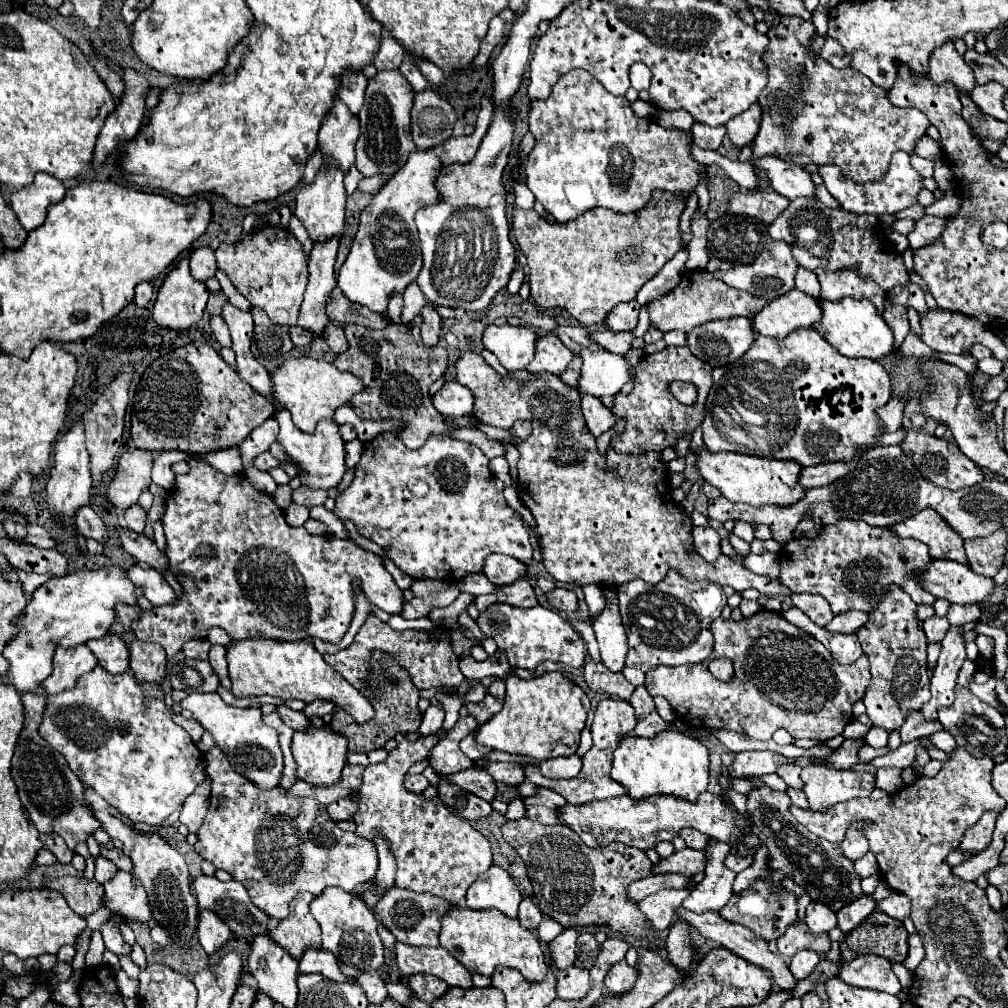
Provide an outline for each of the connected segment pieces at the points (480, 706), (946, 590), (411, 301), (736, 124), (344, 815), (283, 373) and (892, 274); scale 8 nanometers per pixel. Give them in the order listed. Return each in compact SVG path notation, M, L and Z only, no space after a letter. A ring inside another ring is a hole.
M487 693L481 703L467 703L469 713L477 717L479 723L485 723L487 719L491 719L497 711L501 711L501 707L503 707L503 699L497 699L491 693Z
M931 561L927 571L917 577L929 593L963 605L983 603L997 587L991 577L979 575L957 561Z
M413 281L407 289L405 289L405 305L403 305L403 323L411 323L413 317L417 317L421 313L421 309L425 307L427 299L423 295L423 291L417 287L417 283Z
M757 103L753 107L749 107L749 111L743 111L741 115L731 117L725 123L725 129L727 129L731 143L735 147L749 145L759 131L759 121L761 121L761 107Z
M353 795L353 797L345 797L345 799L339 799L339 801L335 801L335 803L331 803L331 805L327 805L327 813L329 813L329 817L335 821L335 823L339 823L339 821L345 821L345 819L349 819L351 815L355 815L355 811L357 811L357 797Z
M311 357L287 359L283 367L279 367L279 371L271 375L271 379L273 379L275 397L291 411L293 423L305 433L313 433L317 427L317 421L333 419L337 407L349 405L351 397L365 389L363 381L357 379L357 375L339 371L333 363L317 361Z
M795 199L791 201L791 205L787 207L785 215L781 213L771 225L769 225L769 235L773 235L773 239L777 241L787 241L789 245L793 245L793 257L797 259L797 263L809 271L815 269L823 269L827 273L833 271L843 271L843 269L855 269L861 277L869 277L873 279L883 291L889 291L893 287L909 287L909 273L905 269L903 257L895 251L895 247L891 245L891 241L887 239L887 235L883 233L881 225L879 225L879 217L877 215L853 215L849 211L843 209L829 209L825 205L821 205L819 201L809 201L809 199ZM801 211L809 211L809 213L819 213L819 217L829 217L829 231L831 231L831 245L825 251L825 255L815 257L811 255L811 251L807 247L803 247L803 243L797 239L795 235L795 227L797 225L797 217Z

